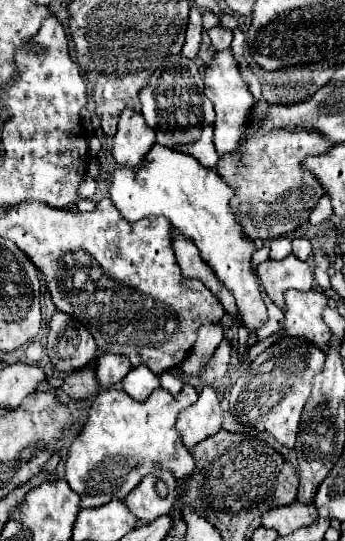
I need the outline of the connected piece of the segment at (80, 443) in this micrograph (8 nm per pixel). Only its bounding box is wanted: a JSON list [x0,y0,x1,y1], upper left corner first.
[66,385,198,507]

